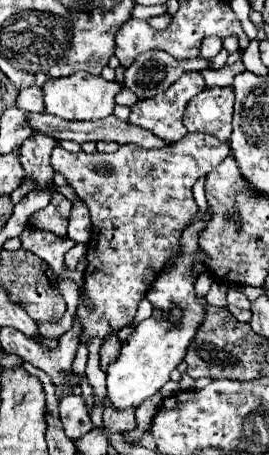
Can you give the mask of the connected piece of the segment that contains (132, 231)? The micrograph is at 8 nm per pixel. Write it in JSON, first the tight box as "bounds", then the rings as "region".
{"bounds":[51,134,229,428],"region":[[[187,134],[181,142],[173,144],[173,146],[167,146],[167,148],[161,148],[161,150],[147,150],[147,148],[141,148],[141,146],[133,146],[133,144],[123,144],[119,146],[117,152],[113,154],[101,154],[101,152],[95,152],[95,154],[85,154],[85,152],[79,152],[79,154],[73,154],[73,152],[67,152],[63,150],[61,146],[57,146],[51,154],[51,166],[53,170],[61,172],[67,180],[67,184],[77,192],[77,196],[89,206],[89,212],[91,212],[91,220],[93,220],[93,236],[87,244],[87,270],[85,270],[85,286],[83,286],[83,296],[91,302],[91,306],[87,304],[79,304],[77,306],[77,318],[81,318],[81,338],[79,338],[79,344],[87,344],[87,350],[89,350],[89,362],[87,362],[87,378],[89,378],[89,384],[93,386],[95,390],[95,406],[93,406],[93,412],[91,412],[91,420],[93,420],[93,426],[99,428],[99,424],[103,424],[103,410],[105,410],[105,396],[107,396],[107,388],[105,388],[105,374],[103,370],[99,368],[99,350],[101,350],[101,338],[105,338],[105,334],[109,334],[109,330],[121,330],[123,326],[131,324],[133,318],[135,318],[135,312],[137,312],[137,304],[139,300],[145,298],[145,294],[149,292],[151,284],[153,284],[153,278],[157,278],[157,274],[161,274],[165,270],[165,264],[169,262],[169,258],[177,256],[181,252],[181,246],[179,246],[179,238],[183,234],[185,228],[189,228],[189,224],[193,224],[193,218],[195,214],[199,212],[197,204],[195,204],[195,198],[193,198],[193,184],[197,182],[197,178],[201,176],[207,176],[211,170],[215,170],[225,158],[229,156],[229,142],[227,140],[219,140],[219,138],[213,138],[209,134]]]}

